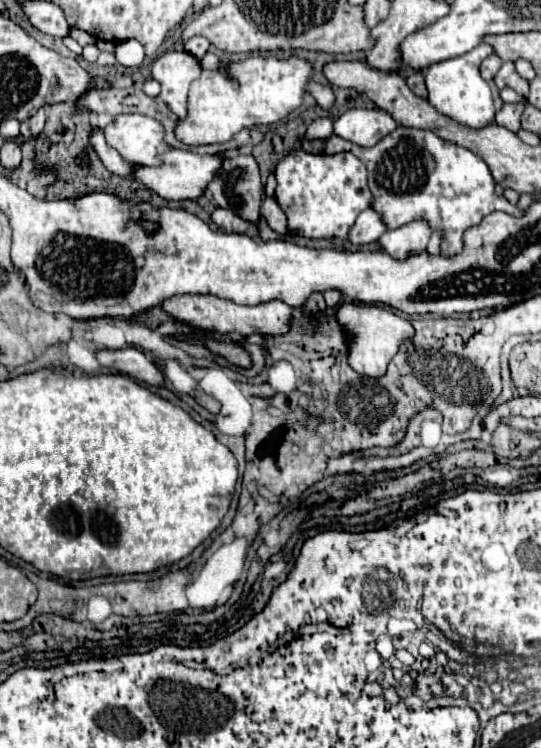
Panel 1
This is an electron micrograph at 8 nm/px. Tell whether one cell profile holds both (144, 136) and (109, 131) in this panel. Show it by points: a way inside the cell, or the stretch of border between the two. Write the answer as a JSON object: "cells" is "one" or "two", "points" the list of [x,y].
{"cells":"one","points":[[127,128]]}

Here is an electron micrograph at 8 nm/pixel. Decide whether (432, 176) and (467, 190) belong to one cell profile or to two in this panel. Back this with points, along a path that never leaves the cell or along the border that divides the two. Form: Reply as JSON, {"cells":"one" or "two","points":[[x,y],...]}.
{"cells":"one","points":[[462,184]]}

